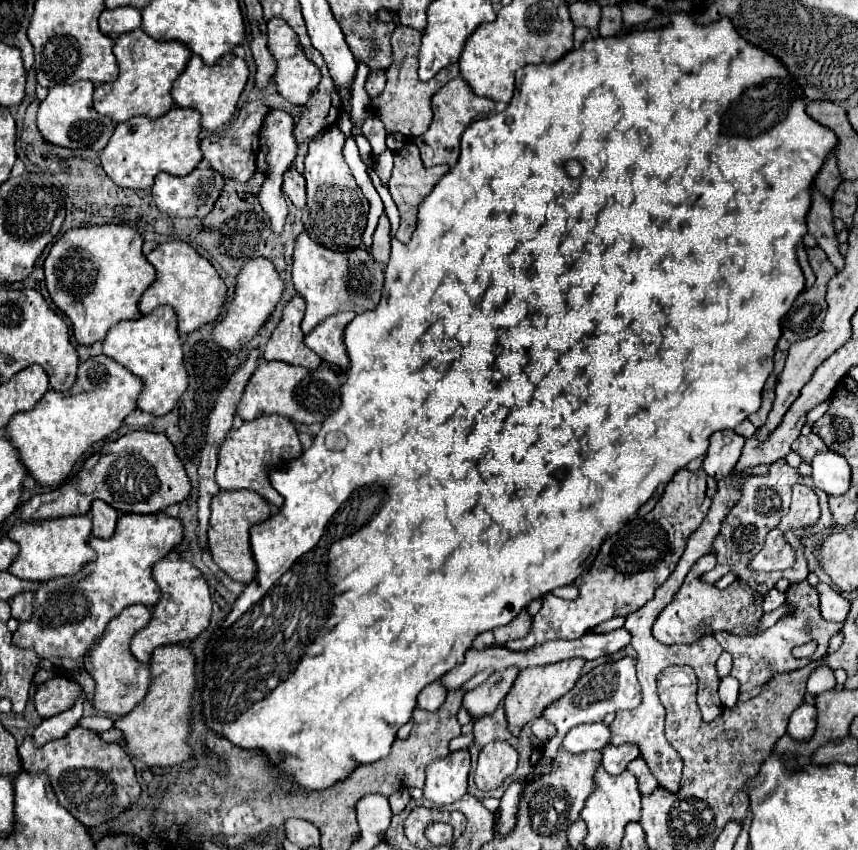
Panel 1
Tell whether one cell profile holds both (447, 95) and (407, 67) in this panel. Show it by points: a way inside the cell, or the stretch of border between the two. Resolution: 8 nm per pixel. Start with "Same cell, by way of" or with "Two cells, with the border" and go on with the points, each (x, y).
Two cells, with the border (410, 141), (411, 139), (418, 139), (428, 131), (434, 115), (432, 110), (434, 94), (442, 86), (446, 86), (450, 80), (461, 77)

